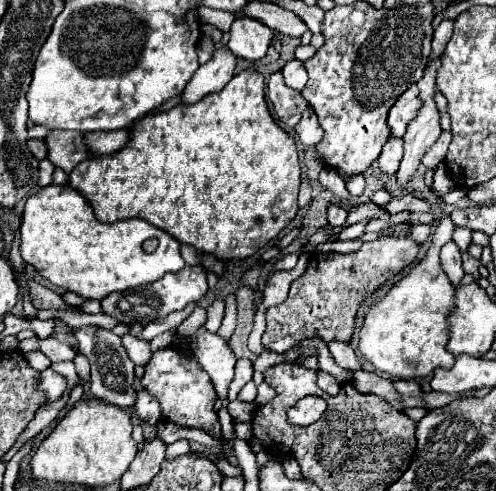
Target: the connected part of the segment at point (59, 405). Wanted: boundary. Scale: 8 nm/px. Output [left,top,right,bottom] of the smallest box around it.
[4,390,70,463]

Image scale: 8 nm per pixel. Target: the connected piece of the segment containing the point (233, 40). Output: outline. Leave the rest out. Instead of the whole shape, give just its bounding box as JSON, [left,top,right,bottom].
[228,18,272,62]

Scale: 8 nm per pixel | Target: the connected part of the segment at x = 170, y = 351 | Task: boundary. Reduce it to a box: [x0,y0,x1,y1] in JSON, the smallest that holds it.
[142,346,220,436]

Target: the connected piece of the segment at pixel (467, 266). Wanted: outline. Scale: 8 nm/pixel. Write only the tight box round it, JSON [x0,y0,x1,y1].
[462,252,480,278]

